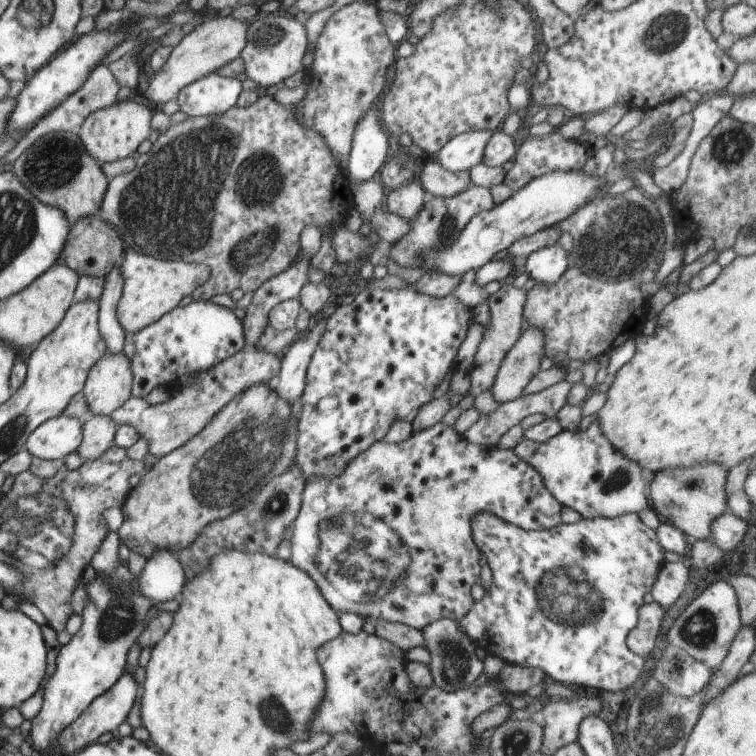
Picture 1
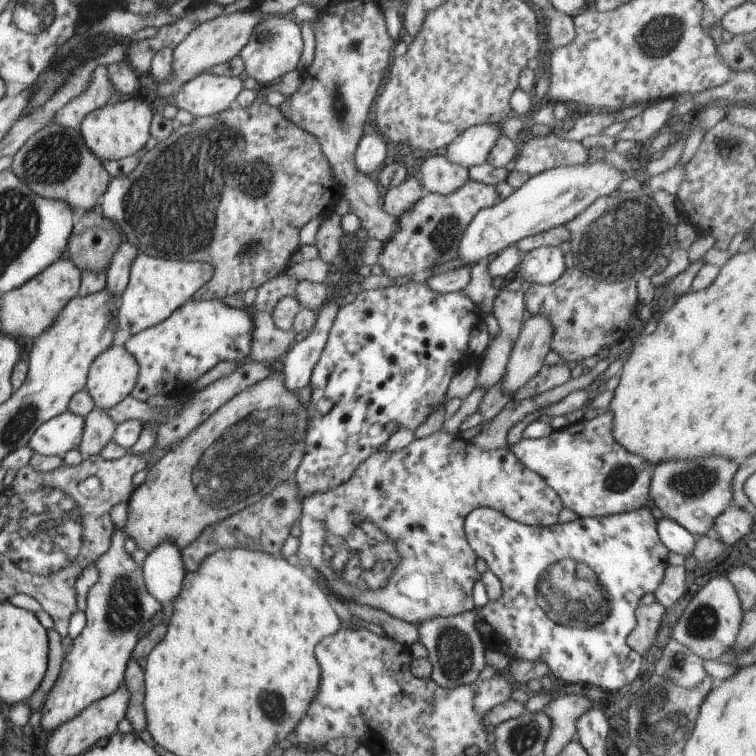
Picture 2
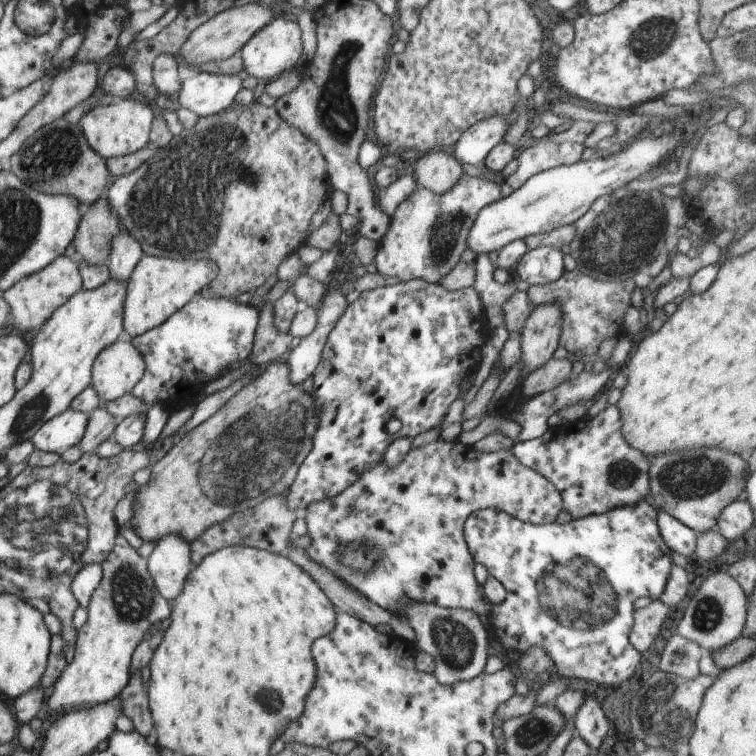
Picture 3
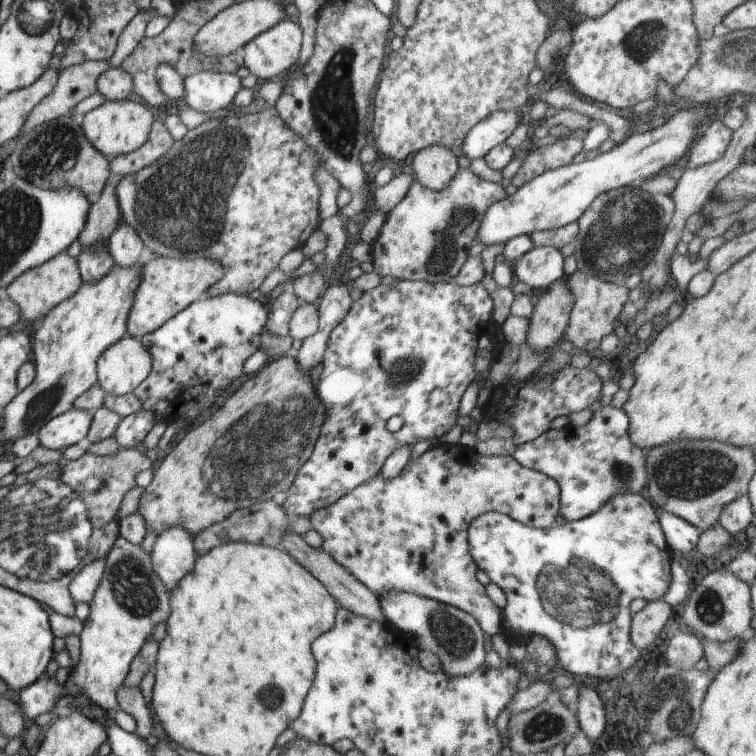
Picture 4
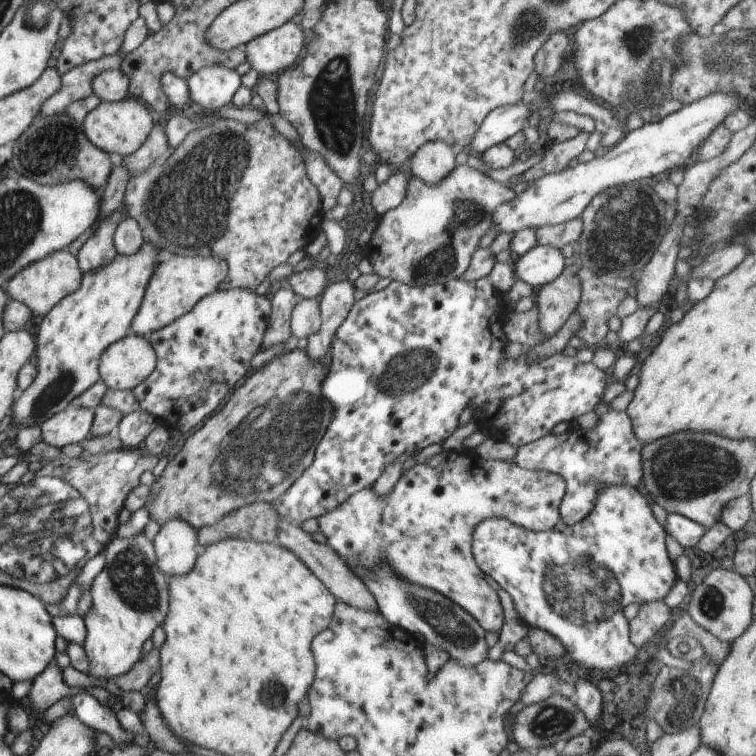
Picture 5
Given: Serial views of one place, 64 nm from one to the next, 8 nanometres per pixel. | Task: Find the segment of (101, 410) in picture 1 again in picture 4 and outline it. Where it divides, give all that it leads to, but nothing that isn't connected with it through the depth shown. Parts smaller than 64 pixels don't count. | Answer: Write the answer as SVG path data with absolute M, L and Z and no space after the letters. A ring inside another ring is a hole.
M126 334L109 346L97 362L97 382L106 394L132 393L153 369L151 352L140 338Z

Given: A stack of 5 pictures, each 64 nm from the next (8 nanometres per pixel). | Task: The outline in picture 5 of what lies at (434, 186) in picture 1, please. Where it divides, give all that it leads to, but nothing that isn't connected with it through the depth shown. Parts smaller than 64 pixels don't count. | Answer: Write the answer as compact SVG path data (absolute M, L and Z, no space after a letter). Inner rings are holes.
M441 140L425 142L410 160L411 174L429 185L441 181L457 164L452 145Z

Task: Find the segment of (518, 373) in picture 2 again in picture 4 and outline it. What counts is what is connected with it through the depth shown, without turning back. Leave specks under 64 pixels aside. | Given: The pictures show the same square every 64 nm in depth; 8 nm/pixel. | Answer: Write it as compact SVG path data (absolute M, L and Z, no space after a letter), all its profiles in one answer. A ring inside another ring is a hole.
M565 274L535 298L526 344L536 352L553 347L569 325L575 296L567 285L568 276Z

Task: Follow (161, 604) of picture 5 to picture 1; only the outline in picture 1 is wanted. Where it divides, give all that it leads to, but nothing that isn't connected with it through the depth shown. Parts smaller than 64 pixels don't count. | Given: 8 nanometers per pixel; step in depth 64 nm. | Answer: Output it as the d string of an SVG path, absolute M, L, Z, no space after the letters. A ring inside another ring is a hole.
M110 531L103 540L98 551L92 557L90 564L96 571L96 578L88 583L85 591L87 592L87 603L83 608L83 623L78 632L71 637L70 642L62 646L56 661L56 672L44 690L42 708L33 718L29 740L32 748L37 751L45 751L56 745L57 736L72 724L88 708L88 705L101 694L118 682L118 679L125 673L127 654L132 645L137 642L139 636L156 610L156 604L147 596L142 594L140 589L134 590L132 580L134 574L128 569L128 565L118 555L121 536L118 531Z

